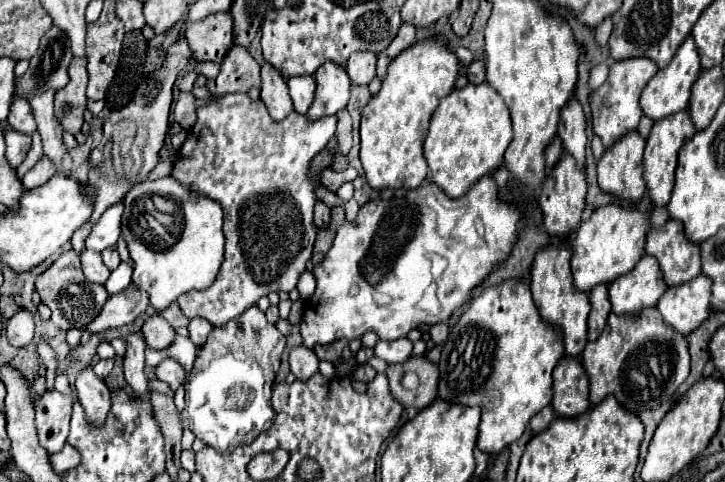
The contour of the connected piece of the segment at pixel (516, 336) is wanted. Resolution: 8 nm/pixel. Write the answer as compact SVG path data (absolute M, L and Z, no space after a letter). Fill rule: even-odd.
M508 279L500 285L486 287L478 297L470 301L464 309L460 321L452 327L440 357L440 385L438 395L444 401L460 403L460 405L480 405L482 397L496 389L502 393L502 405L490 413L482 413L480 419L480 433L478 433L478 447L484 453L500 453L506 445L516 441L524 429L528 427L530 419L542 411L552 401L552 369L564 355L564 343L560 329L548 325L542 317L538 307L532 301L530 283L526 279Z

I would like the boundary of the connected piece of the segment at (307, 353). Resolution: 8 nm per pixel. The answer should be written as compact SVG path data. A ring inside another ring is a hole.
M300 345L294 347L288 355L288 363L290 363L290 373L294 373L296 379L308 379L310 375L314 375L318 371L318 357L314 355L312 349Z

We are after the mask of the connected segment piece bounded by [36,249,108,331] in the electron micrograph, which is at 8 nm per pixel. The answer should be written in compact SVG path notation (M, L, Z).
M72 249L64 251L50 269L46 269L38 279L36 279L36 291L42 299L44 305L50 307L52 311L52 323L62 329L80 329L84 331L88 323L94 321L94 317L100 313L100 309L104 307L104 301L108 299L108 293L104 289L104 285L100 283L90 283L82 277L80 273L80 257L78 253L74 253Z

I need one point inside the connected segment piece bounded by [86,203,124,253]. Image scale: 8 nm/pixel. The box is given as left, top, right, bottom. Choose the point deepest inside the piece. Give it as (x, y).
(106, 231)

